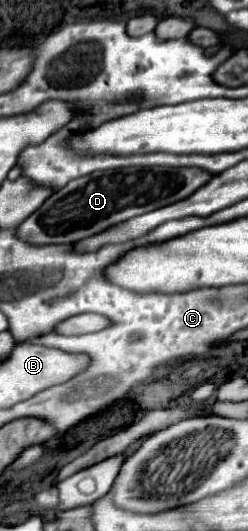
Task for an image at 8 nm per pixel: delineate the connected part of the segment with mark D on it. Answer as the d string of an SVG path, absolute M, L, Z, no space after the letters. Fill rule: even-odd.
M129 167L117 171L95 171L91 175L73 179L63 189L55 191L55 195L51 195L43 203L43 207L39 207L31 217L27 217L17 227L17 237L33 245L79 241L119 221L127 221L131 217L187 199L191 193L195 193L211 179L213 175L195 167L181 167L181 169Z

